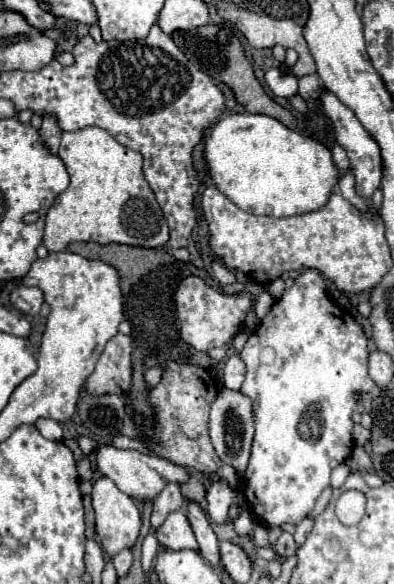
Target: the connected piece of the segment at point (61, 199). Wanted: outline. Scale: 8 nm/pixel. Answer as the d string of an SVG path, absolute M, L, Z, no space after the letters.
M85 127L63 133L57 153L71 177L69 189L61 193L45 217L43 245L63 251L73 241L125 243L137 247L163 247L169 239L167 221L145 181L143 155L125 149L101 127Z

